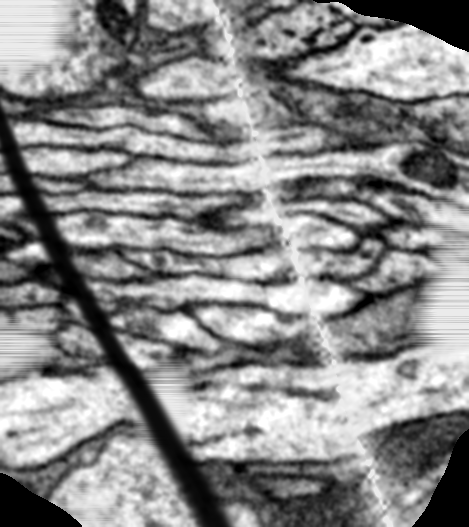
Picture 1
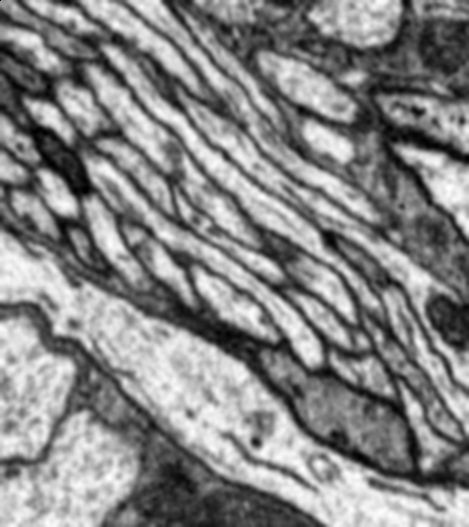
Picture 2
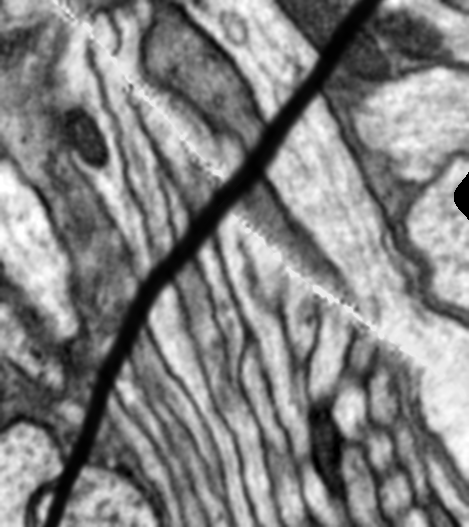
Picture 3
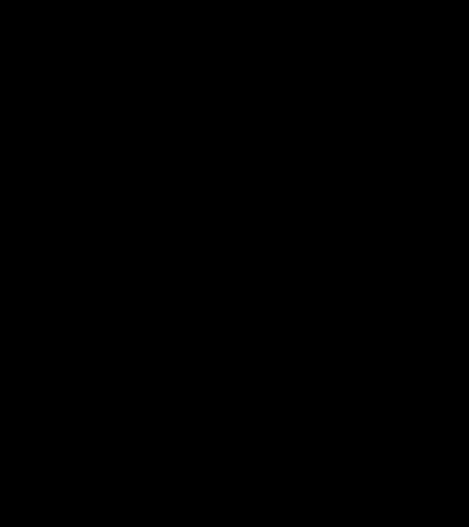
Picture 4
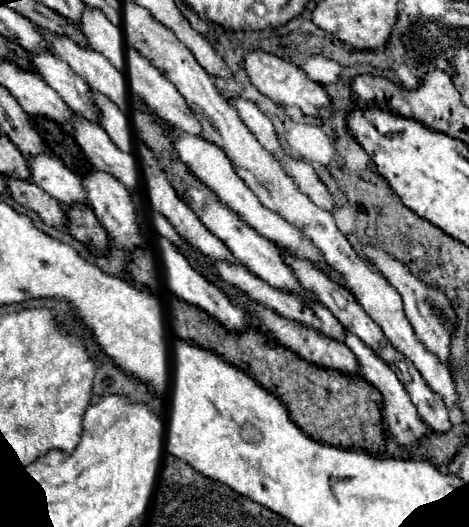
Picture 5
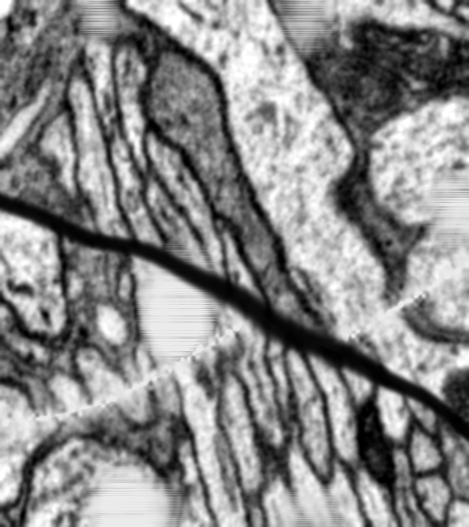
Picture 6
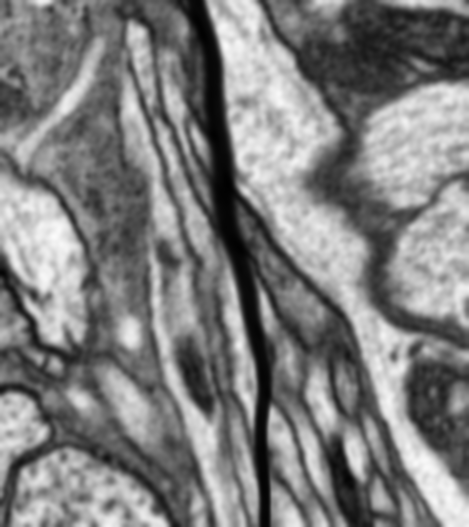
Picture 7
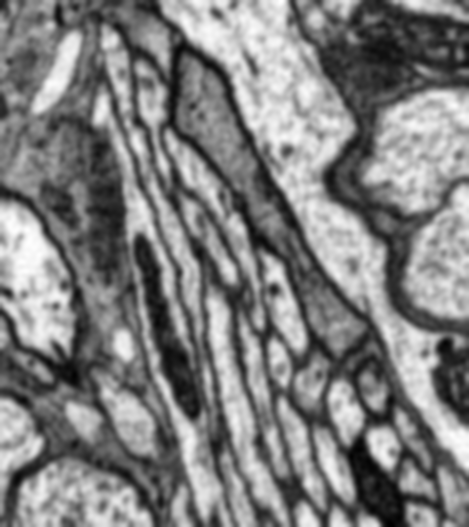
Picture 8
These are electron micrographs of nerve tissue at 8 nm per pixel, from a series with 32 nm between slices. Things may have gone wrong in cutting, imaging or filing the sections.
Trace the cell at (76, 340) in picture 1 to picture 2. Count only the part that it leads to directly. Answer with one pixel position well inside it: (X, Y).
(25, 204)

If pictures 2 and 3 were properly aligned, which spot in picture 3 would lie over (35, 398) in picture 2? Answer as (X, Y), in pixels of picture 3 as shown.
(453, 213)

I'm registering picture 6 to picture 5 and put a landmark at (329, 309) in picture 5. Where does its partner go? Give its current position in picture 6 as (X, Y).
(144, 195)

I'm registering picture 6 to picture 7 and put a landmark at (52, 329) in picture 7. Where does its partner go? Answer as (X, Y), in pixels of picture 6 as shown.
(32, 317)

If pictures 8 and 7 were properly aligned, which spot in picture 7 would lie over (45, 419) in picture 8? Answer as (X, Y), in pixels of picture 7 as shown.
(53, 411)

